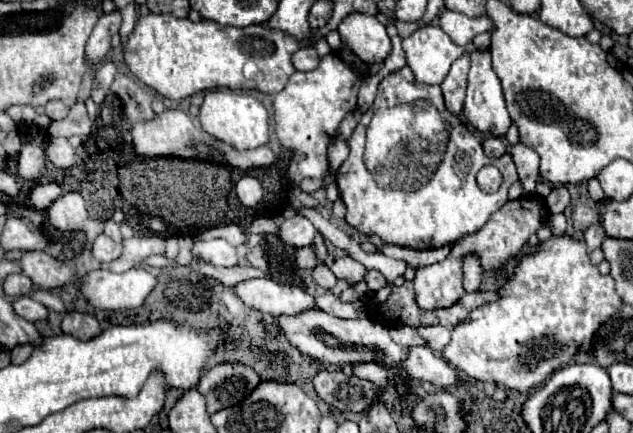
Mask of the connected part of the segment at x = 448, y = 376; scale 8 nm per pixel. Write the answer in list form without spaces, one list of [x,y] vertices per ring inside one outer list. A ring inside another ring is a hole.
[[[414,346],[410,348],[408,358],[402,362],[402,370],[416,380],[430,382],[438,388],[452,388],[462,384],[460,374],[440,356],[434,356],[434,352],[428,346]]]

